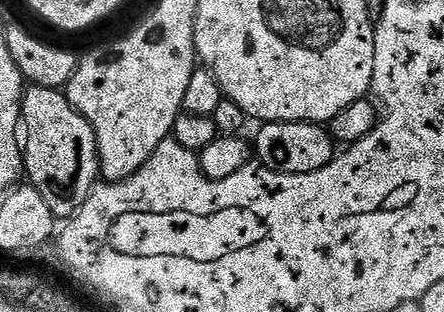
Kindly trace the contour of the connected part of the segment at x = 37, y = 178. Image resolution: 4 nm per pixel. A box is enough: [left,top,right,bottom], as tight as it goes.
[20,86,100,219]

